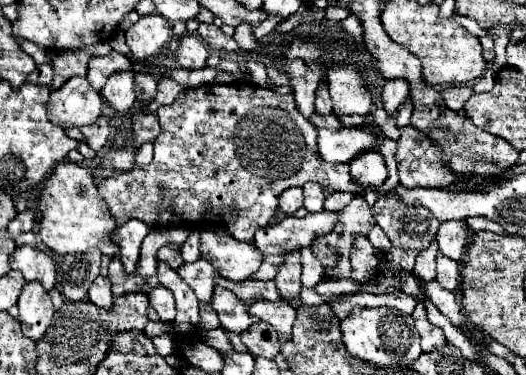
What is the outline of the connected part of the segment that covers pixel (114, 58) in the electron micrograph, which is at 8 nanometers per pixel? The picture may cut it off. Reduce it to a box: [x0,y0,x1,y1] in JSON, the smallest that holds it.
[88,51,132,91]

